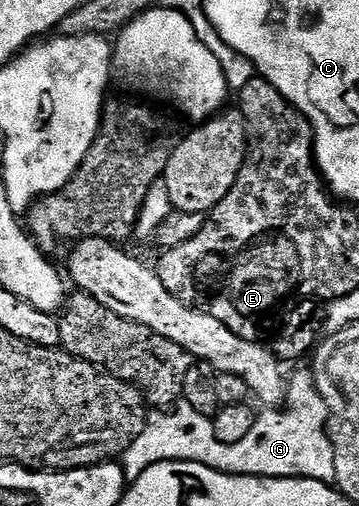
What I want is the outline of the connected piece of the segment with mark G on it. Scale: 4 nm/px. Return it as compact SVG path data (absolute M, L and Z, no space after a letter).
M301 370L288 379L285 387L285 401L280 408L269 408L258 413L255 428L239 444L223 444L215 436L212 418L195 412L195 408L181 404L168 412L157 412L148 419L139 436L123 455L125 481L131 484L157 462L194 462L207 468L215 468L224 474L242 474L252 478L310 478L316 482L335 483L335 452L329 439L329 409L317 387L312 373Z

